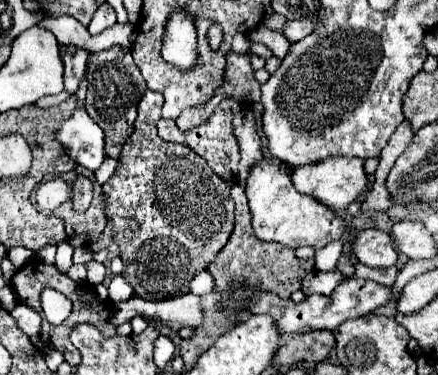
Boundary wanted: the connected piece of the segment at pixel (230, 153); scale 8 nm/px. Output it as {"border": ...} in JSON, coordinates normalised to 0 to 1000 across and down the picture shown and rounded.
{"border":[[[518,261],[518,267],[509,267],[505,277],[500,277],[500,288],[491,293],[491,304],[473,320],[473,325],[463,325],[459,336],[450,336],[450,341],[441,341],[441,347],[427,347],[427,352],[413,352],[409,341],[404,341],[404,331],[395,325],[395,320],[363,320],[358,325],[358,341],[363,341],[363,363],[372,368],[372,373],[381,373],[381,379],[404,379],[404,384],[427,384],[441,405],[450,405],[454,416],[463,416],[468,427],[473,427],[473,437],[482,443],[482,453],[495,464],[495,469],[505,469],[509,480],[532,480],[537,469],[541,469],[541,443],[546,443],[546,389],[541,389],[541,373],[537,373],[537,363],[532,363],[532,331],[527,331],[527,320],[532,320],[532,309],[541,304],[550,293],[550,277],[546,272],[537,272],[537,267],[527,267],[527,261]]]}

